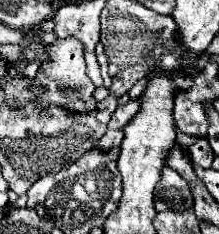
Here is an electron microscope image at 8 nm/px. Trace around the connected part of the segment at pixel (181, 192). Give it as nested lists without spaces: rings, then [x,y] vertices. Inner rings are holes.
[[[167,166],[161,170],[161,180],[153,190],[153,198],[157,212],[183,212],[193,208],[193,194],[189,182],[185,182],[175,170],[169,170]]]

